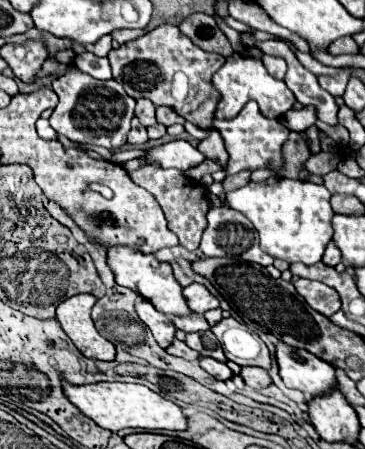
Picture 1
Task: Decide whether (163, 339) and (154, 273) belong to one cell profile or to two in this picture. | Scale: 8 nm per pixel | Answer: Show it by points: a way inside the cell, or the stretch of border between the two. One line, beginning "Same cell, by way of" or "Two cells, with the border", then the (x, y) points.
Two cells, with the border (139, 297), (145, 298), (148, 302), (150, 302), (150, 304), (153, 304), (156, 310), (164, 312), (164, 314), (167, 314), (172, 317)

